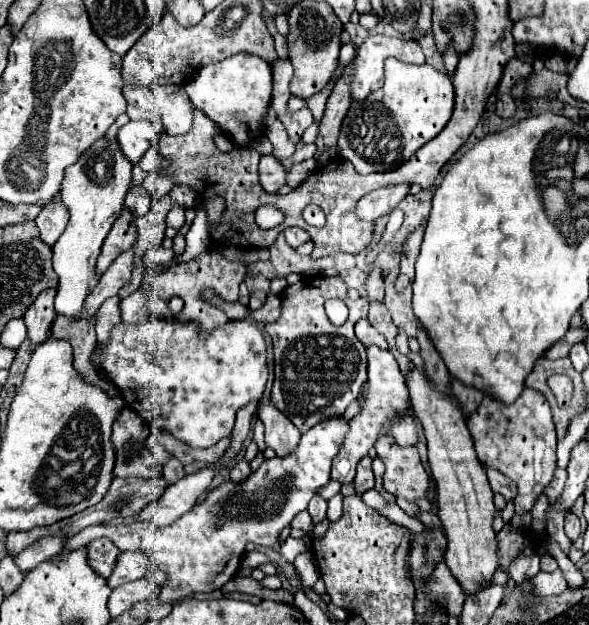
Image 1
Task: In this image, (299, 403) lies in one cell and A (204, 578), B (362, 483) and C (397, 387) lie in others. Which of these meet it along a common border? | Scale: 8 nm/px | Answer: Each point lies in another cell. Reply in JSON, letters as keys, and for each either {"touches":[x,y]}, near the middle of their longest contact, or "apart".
{"A":{"touches":[322,421]},"B":"apart","C":{"touches":[366,366]}}

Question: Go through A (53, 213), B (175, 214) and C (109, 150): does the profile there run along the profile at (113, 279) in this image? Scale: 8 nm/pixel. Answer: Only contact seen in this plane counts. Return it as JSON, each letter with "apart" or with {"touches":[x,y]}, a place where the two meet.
{"A":"apart","B":"apart","C":{"touches":[91,292]}}

